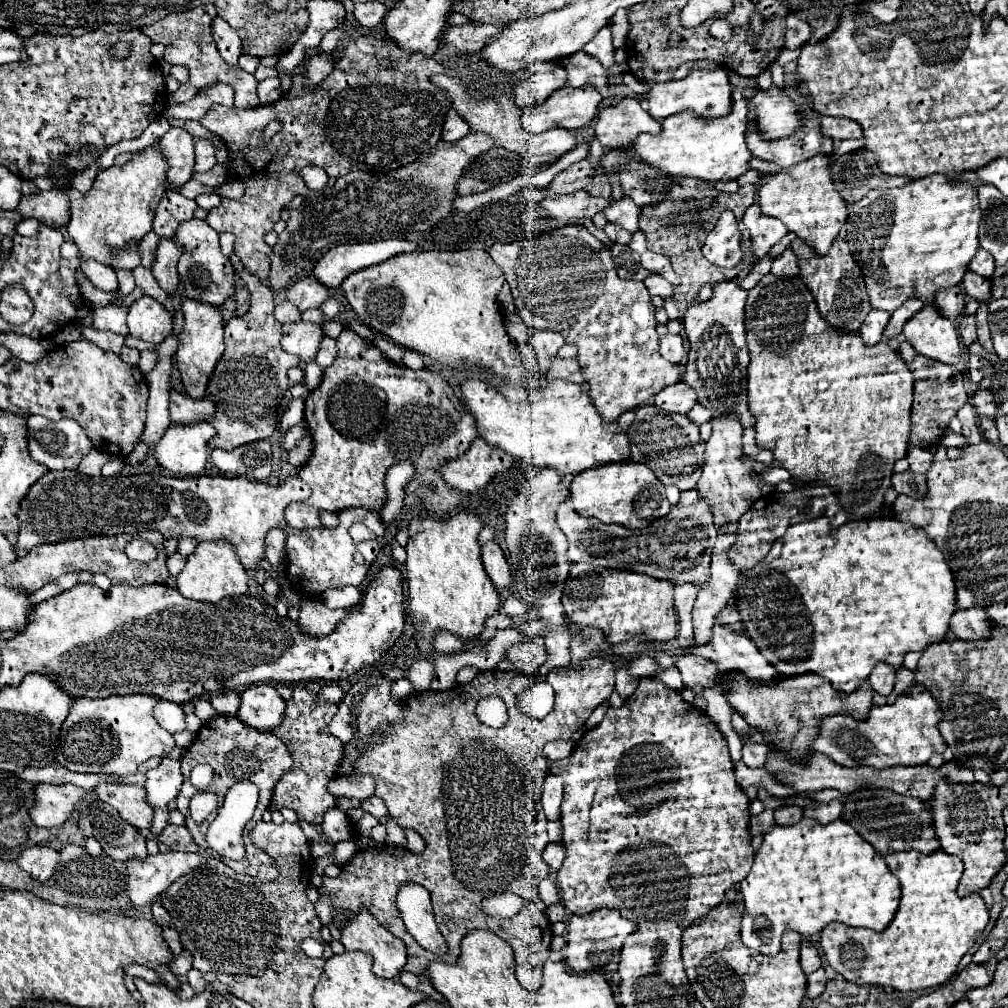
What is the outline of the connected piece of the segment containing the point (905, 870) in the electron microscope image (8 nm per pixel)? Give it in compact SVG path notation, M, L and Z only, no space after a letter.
M938 849L934 853L920 853L920 851L900 851L886 855L888 869L900 881L900 905L884 931L872 931L864 927L850 927L844 923L828 923L820 933L820 947L830 963L830 967L840 973L846 981L858 985L884 985L894 987L898 991L920 991L928 987L936 987L952 977L964 953L974 945L976 935L984 931L990 915L984 905L984 899L978 893L970 893L966 897L956 895L956 885L964 871L964 863L958 855L948 855L946 851Z

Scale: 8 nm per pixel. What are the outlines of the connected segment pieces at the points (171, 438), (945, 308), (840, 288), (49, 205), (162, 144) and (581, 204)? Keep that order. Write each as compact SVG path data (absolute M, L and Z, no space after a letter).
M206 421L200 423L170 423L164 435L154 445L154 457L158 465L178 477L198 475L208 461L208 439L214 435L214 427Z
M956 285L956 287L942 287L942 289L938 289L934 303L940 309L940 313L944 313L944 317L956 319L960 313L964 313L966 293L964 293L964 289L960 285Z
M838 235L834 239L828 255L818 255L804 241L796 241L796 243L792 243L792 247L798 255L800 275L806 283L806 287L812 291L822 317L826 317L826 321L830 321L830 325L834 325L840 331L858 331L864 317L870 313L872 305L870 305L870 297L864 287L862 271L860 271L858 263L854 261L848 241L842 235Z
M52 187L50 191L22 195L18 215L20 221L36 219L52 229L66 227L70 221L70 197L66 193L66 187Z
M170 127L170 131L158 141L162 157L168 161L170 169L168 181L172 185L184 185L194 173L194 135L186 127Z
M580 189L570 195L554 195L542 201L542 209L550 213L550 231L562 227L570 221L578 221L584 217L594 217L598 211L604 211L610 201L602 197L592 197L588 191Z

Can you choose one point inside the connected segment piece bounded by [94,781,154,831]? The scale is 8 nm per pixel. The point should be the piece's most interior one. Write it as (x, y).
(128, 798)

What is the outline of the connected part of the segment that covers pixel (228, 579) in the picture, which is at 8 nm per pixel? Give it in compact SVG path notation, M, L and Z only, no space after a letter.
M222 539L198 543L194 553L188 555L188 561L180 571L180 575L176 577L176 583L178 583L176 585L178 591L184 597L196 599L196 601L208 601L208 603L216 603L224 597L244 595L248 591L248 575L234 551L234 545Z

